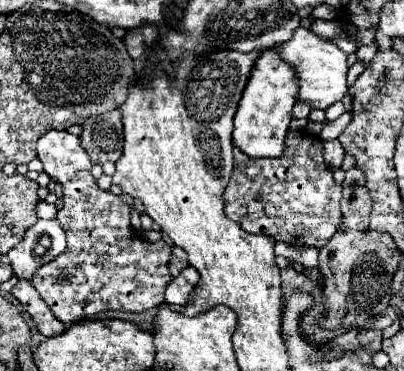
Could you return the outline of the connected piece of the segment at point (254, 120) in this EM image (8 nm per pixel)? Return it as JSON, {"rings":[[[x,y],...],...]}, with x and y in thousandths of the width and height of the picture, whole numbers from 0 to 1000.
{"rings":[[[691,127],[656,132],[626,175],[621,208],[601,240],[587,305],[577,385],[616,423],[691,423],[705,407],[705,358],[720,326],[720,294],[735,278],[735,197],[700,164]]]}

